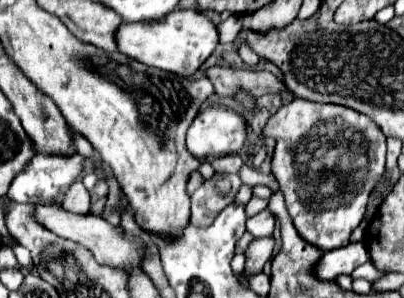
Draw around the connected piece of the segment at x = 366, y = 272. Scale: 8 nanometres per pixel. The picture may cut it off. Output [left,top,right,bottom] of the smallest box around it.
[351,261,381,281]

